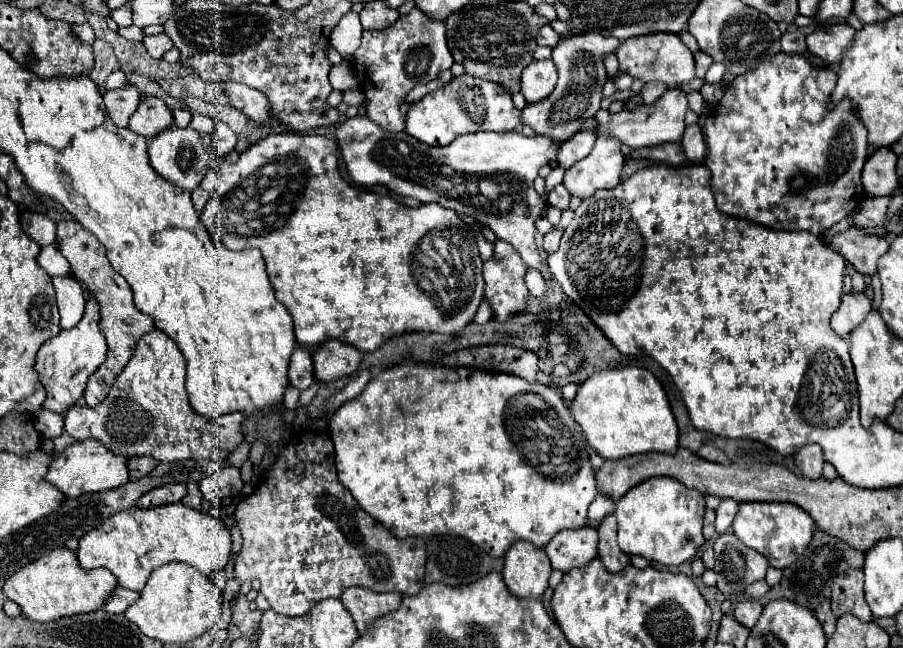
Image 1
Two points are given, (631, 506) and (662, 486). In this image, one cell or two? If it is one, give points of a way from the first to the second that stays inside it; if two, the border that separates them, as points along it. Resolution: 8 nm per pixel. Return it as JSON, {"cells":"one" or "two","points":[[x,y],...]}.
{"cells":"one","points":[[648,497]]}

